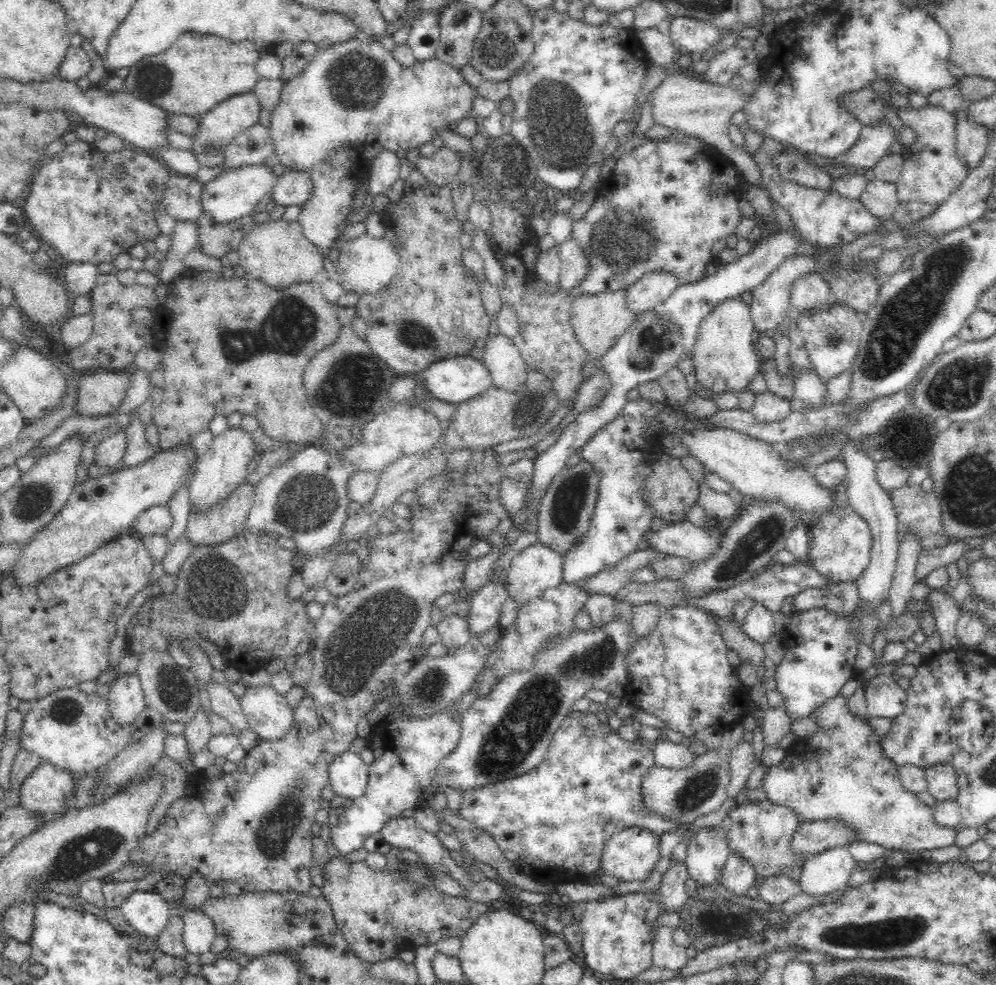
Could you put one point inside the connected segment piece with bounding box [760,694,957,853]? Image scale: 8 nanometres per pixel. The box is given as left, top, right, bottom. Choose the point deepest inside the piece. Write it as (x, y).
(844, 775)

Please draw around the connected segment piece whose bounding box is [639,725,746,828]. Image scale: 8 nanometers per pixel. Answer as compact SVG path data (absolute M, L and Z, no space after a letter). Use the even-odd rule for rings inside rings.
M738 725L733 730L724 732L718 752L707 751L698 756L688 768L672 770L654 764L640 779L640 796L642 804L650 814L659 816L662 820L669 820L675 826L692 826L698 816L710 814L724 802L726 787L729 783L729 758L732 749L744 742L745 729Z

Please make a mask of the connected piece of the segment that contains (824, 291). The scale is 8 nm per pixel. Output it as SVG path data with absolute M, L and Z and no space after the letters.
M820 273L802 274L792 284L789 303L795 312L810 310L818 304L826 304L831 295L830 285Z

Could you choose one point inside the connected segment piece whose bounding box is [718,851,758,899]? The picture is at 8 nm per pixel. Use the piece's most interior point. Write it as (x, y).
(739, 874)

